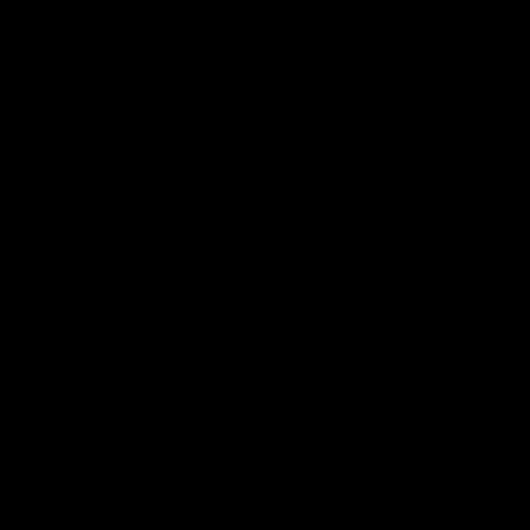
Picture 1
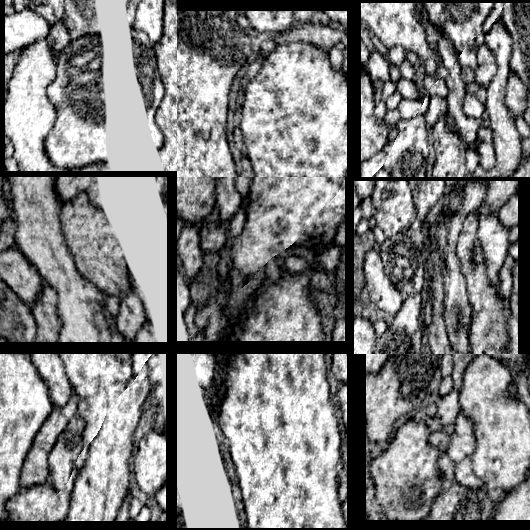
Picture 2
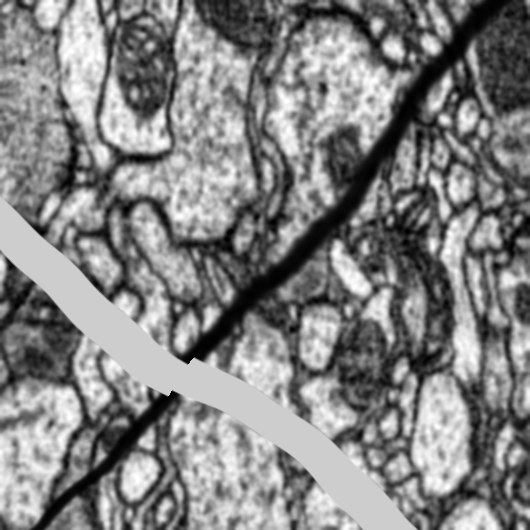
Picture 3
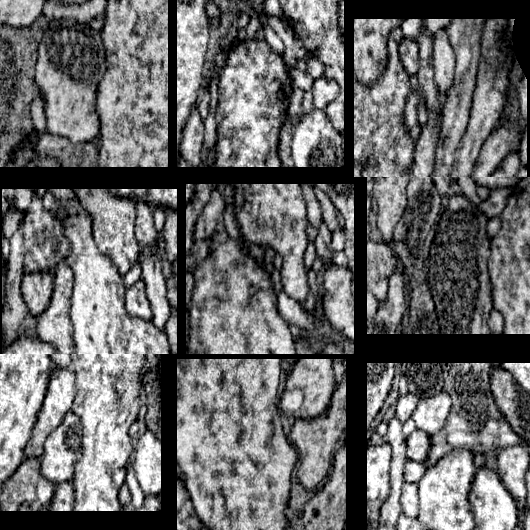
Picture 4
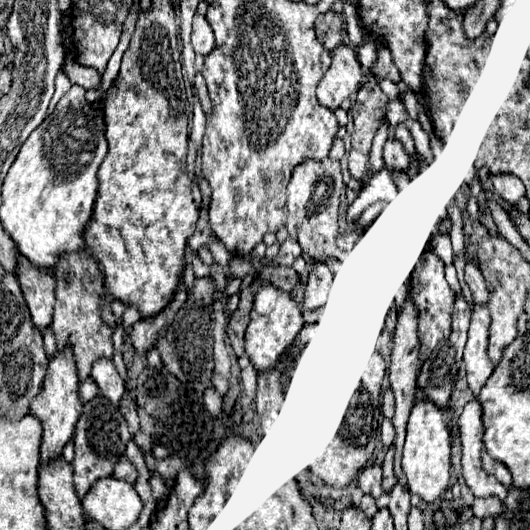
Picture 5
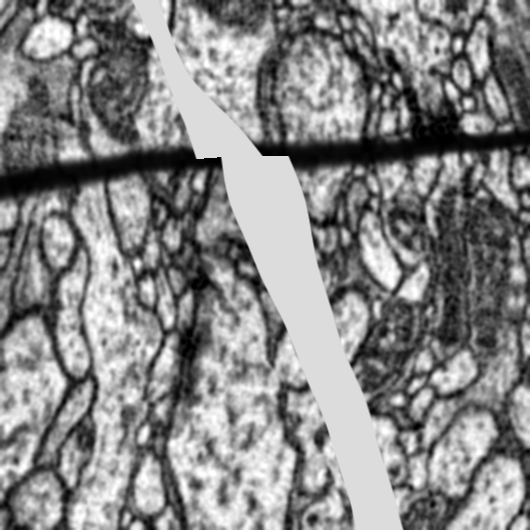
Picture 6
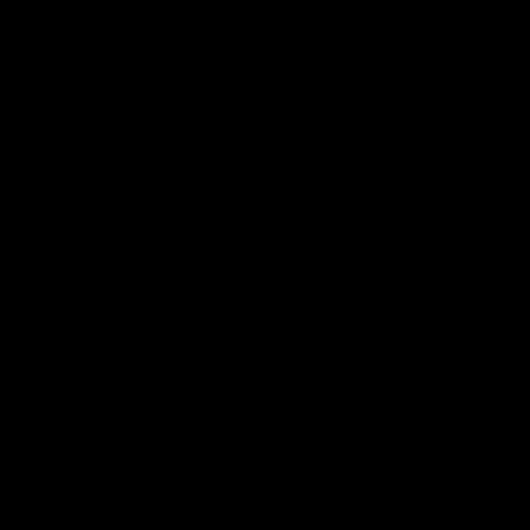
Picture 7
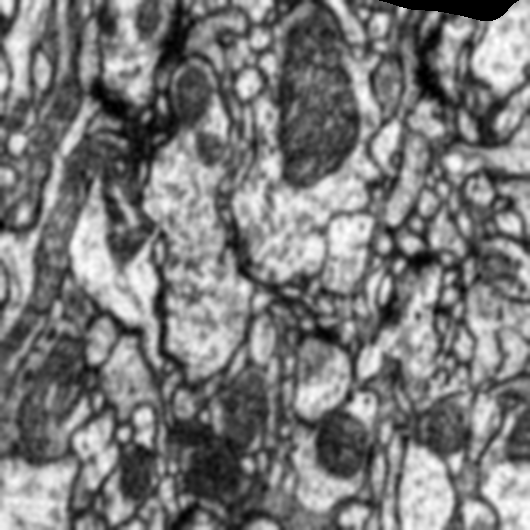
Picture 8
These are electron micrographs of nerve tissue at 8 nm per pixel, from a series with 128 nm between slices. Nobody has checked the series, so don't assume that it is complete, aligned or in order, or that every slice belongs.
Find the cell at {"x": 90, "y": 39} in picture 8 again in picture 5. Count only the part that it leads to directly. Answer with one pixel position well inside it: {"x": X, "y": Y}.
{"x": 89, "y": 78}

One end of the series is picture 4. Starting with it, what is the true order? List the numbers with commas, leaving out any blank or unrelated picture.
4, 6, 2, 3, 5, 8

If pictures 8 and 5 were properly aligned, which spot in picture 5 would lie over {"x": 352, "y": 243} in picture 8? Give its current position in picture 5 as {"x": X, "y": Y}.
{"x": 313, "y": 189}

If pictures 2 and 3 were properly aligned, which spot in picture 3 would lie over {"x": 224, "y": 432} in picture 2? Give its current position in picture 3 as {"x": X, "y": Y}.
{"x": 170, "y": 445}

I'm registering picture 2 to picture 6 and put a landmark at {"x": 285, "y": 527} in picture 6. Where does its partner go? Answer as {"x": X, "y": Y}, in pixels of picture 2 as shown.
{"x": 331, "y": 491}

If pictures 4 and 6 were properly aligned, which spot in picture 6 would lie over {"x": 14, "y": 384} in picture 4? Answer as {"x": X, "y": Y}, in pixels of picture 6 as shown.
{"x": 31, "y": 382}

